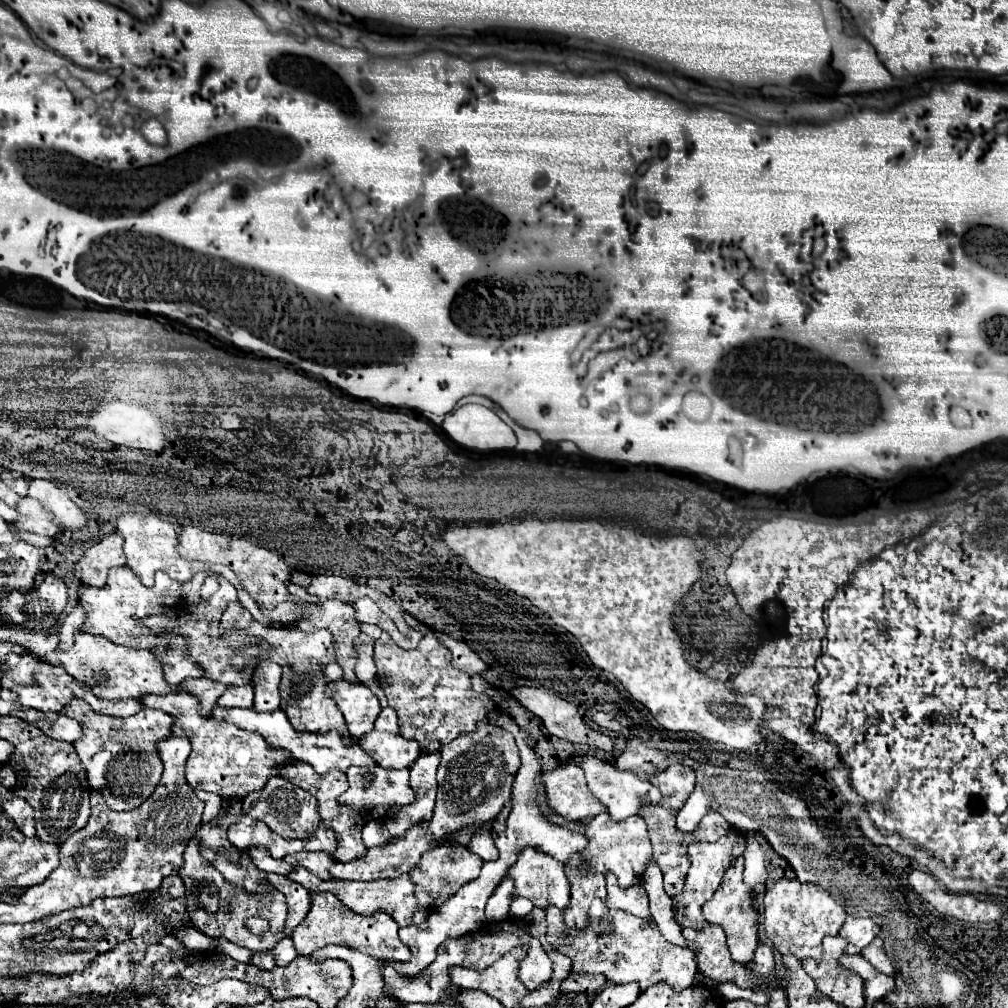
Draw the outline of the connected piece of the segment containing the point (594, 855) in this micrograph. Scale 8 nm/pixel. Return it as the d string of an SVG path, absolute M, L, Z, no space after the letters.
M601 812L585 826L583 834L589 838L589 846L587 846L585 854L571 858L565 864L565 872L571 882L571 902L569 902L567 910L563 910L563 916L565 916L567 926L571 926L571 928L587 926L587 918L589 918L587 910L589 910L591 902L595 898L605 900L605 896L607 896L605 872L613 870L619 878L619 884L623 888L627 888L627 886L641 882L645 866L651 858L651 842L647 836L645 820L641 816L633 816L623 822L615 822L615 820L611 820L611 816L607 812Z

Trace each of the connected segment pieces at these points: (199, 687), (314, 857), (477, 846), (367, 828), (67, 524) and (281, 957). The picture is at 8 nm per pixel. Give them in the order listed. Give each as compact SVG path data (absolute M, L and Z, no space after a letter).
M189 678L185 682L181 682L181 686L185 686L185 690L191 694L195 694L197 698L201 698L201 714L211 714L211 708L215 706L217 698L227 690L225 684L209 680L209 678Z
M295 852L295 854L287 854L285 856L285 862L289 864L297 864L297 866L303 866L307 868L309 872L317 874L319 878L323 880L333 880L329 868L337 862L335 856L327 854L327 852Z
M491 832L475 834L473 842L469 842L467 848L469 848L473 854L481 856L483 860L497 860L497 858L499 858L499 852L497 852L497 848L495 848L495 844L493 844Z
M369 820L363 826L363 842L367 848L375 848L375 846L385 846L387 842L391 842L393 836L387 832L387 828L379 822L379 820Z
M31 480L29 496L41 500L41 504L55 514L55 522L61 530L77 530L87 524L85 514L69 500L69 496L57 484L49 480Z
M283 938L275 948L273 948L273 956L275 956L275 962L277 962L277 966L285 966L285 964L289 964L295 956L299 956L297 954L297 950L295 950L295 946L293 946L293 940L291 938Z

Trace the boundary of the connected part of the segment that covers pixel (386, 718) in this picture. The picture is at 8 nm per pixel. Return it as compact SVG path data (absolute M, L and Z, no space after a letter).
M389 706L383 708L381 714L379 714L379 718L375 720L375 728L377 728L379 732L393 732L393 734L397 734L397 732L399 732L399 724L397 724L395 710L389 708Z

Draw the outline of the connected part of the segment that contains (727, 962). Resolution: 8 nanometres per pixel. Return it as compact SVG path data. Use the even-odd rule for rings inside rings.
M707 924L703 930L693 930L683 926L681 930L689 942L695 942L693 950L695 962L705 978L717 982L717 986L725 982L733 982L739 988L749 988L749 990L759 990L765 986L763 980L751 968L731 960L721 926Z

